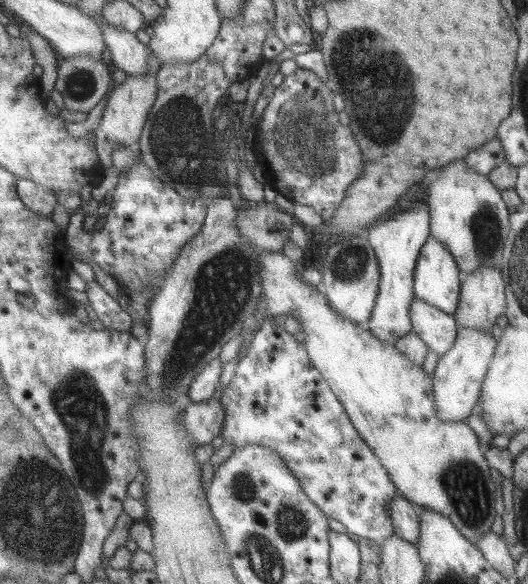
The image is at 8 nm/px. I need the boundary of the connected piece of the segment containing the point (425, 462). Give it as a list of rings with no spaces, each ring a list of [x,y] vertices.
[[[260,251],[257,260],[267,305],[266,315],[289,314],[301,326],[301,332],[305,334],[302,342],[313,365],[321,372],[330,390],[344,406],[361,439],[380,459],[398,494],[415,503],[419,509],[433,509],[444,518],[449,518],[465,539],[477,544],[477,539],[492,531],[497,516],[494,507],[496,484],[491,477],[489,464],[484,458],[484,448],[477,434],[464,421],[442,422],[438,418],[432,375],[423,369],[423,365],[413,363],[407,355],[399,352],[393,342],[381,341],[365,325],[339,317],[323,292],[313,291],[303,281],[303,276],[297,276],[297,268],[302,267],[291,261],[285,253]]]

